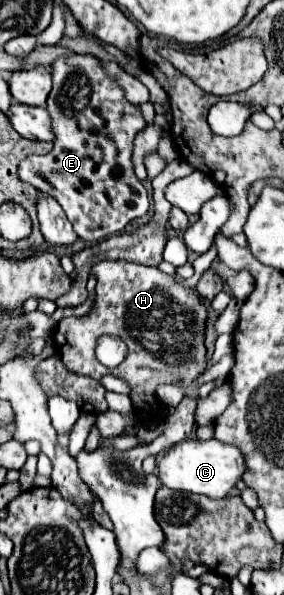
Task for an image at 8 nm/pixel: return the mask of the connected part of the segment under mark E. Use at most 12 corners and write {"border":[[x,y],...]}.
{"border":[[100,59],[52,65],[54,149],[18,167],[82,241],[148,211],[146,129]]}

